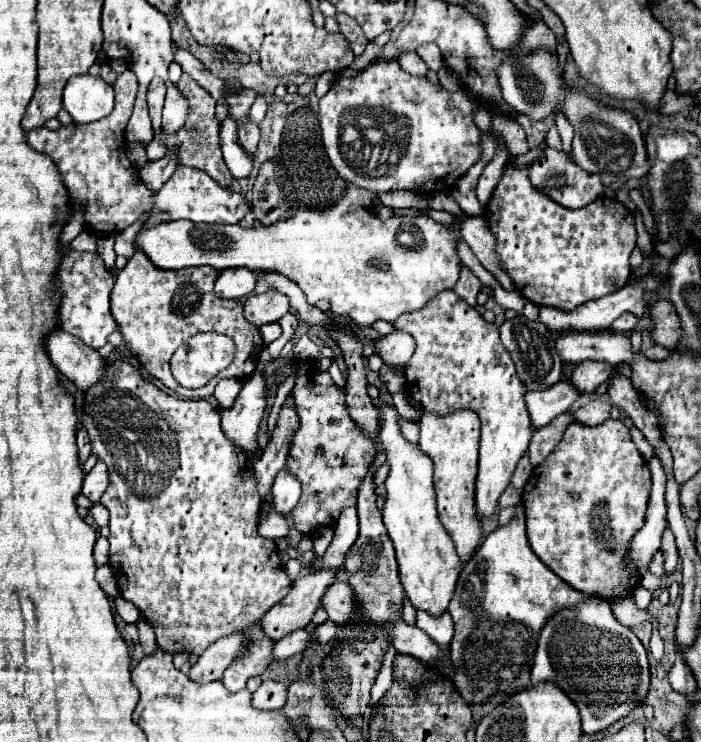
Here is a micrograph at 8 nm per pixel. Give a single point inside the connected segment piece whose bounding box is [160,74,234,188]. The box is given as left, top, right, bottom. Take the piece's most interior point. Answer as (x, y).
(198, 144)

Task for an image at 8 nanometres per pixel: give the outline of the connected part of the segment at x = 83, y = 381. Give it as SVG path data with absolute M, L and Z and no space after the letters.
M62 328L52 330L50 336L44 338L44 344L52 364L60 374L72 380L78 390L86 390L102 376L102 366L106 364L102 356Z

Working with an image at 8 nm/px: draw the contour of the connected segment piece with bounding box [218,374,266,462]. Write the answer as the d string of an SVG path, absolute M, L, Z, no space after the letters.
M252 374L244 382L234 406L218 408L222 432L226 434L228 440L234 442L234 446L238 446L246 454L248 462L252 462L254 450L258 448L256 434L266 406L264 388L266 388L264 378L260 374Z

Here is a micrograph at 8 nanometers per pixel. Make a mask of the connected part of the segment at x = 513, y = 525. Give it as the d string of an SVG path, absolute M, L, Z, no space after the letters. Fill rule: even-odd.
M518 504L512 522L494 530L462 568L452 602L448 604L448 612L454 620L450 662L454 662L452 680L456 690L460 694L488 698L488 694L498 692L498 678L530 678L534 652L544 624L566 606L576 606L588 598L598 596L586 596L584 592L570 588L570 584L558 578L530 550L522 504ZM486 652L496 652L496 656L482 660L480 656L486 656Z

